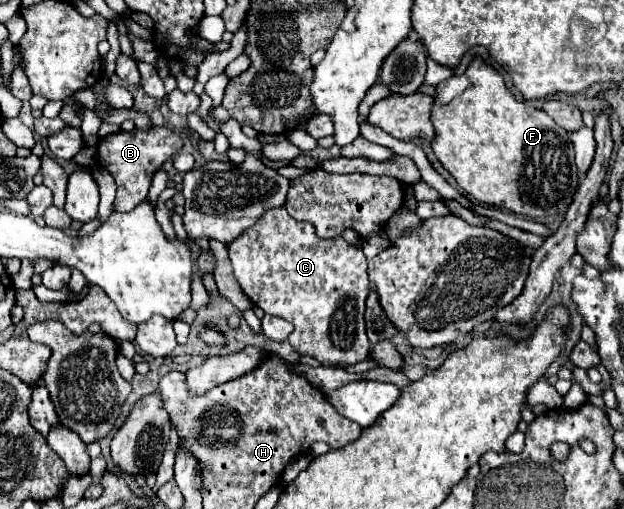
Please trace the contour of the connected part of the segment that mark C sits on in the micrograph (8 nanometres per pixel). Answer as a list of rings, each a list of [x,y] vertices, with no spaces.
[[[285,207],[267,209],[255,225],[245,229],[237,239],[229,243],[229,259],[233,265],[233,275],[241,285],[241,291],[265,313],[283,317],[293,323],[293,333],[289,343],[301,355],[315,357],[325,367],[345,367],[367,359],[371,343],[365,335],[365,299],[369,295],[367,279],[367,259],[361,249],[349,245],[343,237],[319,239],[311,223],[295,221]]]

